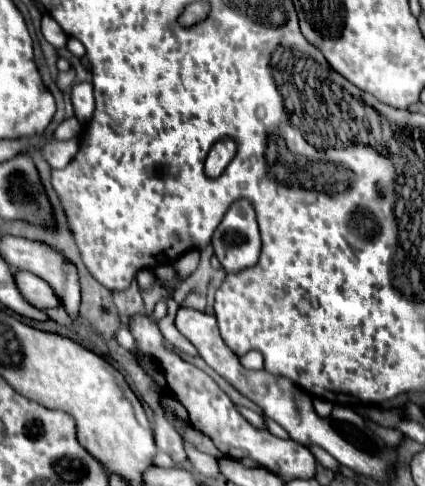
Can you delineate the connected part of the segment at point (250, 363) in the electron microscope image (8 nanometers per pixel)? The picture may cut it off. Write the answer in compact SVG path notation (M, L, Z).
M250 351L250 353L246 353L244 357L240 357L240 363L242 363L246 369L262 369L264 359L262 359L262 355L260 355L258 351Z

